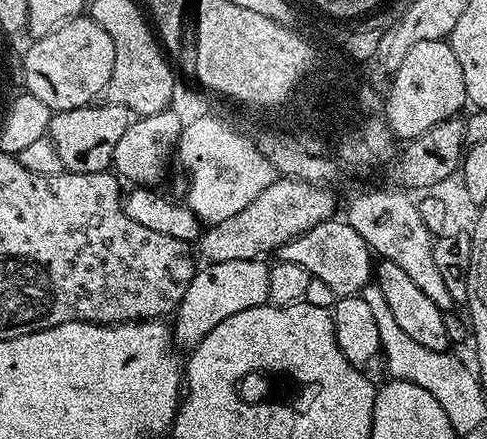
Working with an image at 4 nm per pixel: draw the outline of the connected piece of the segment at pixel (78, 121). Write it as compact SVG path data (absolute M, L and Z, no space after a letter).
M93 102L83 104L81 108L74 110L53 112L52 121L48 127L48 137L60 152L64 171L78 174L106 172L112 168L114 149L122 139L122 134L126 134L129 123L130 114L126 110L126 106Z

